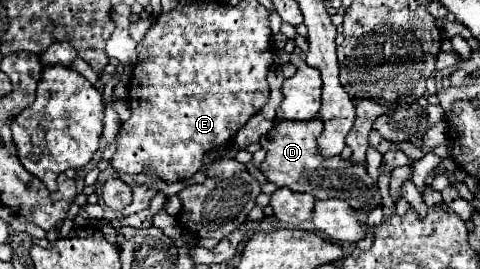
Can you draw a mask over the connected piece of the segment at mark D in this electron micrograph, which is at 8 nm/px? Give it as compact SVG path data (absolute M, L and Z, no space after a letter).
M311 119L303 123L291 121L275 121L271 131L259 139L261 149L267 151L267 157L261 163L261 173L275 183L277 187L287 187L297 193L311 193L317 199L337 197L347 201L353 209L371 211L375 205L383 205L377 185L373 185L367 169L353 165L351 161L343 161L341 157L323 159L315 147L315 137L321 133L321 121Z

